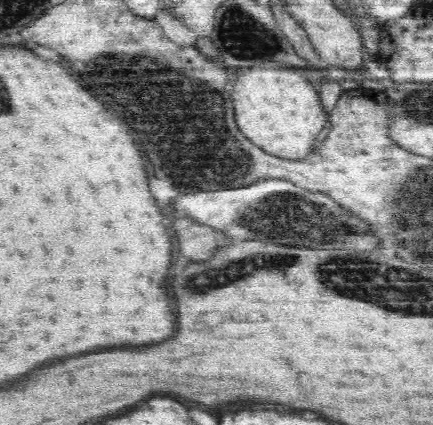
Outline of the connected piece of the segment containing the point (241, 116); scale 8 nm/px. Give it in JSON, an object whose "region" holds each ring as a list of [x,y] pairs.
{"region":[[[277,64],[261,66],[261,70],[247,70],[245,78],[237,78],[233,106],[239,130],[267,154],[285,160],[307,158],[317,143],[319,132],[328,117],[321,106],[318,92],[301,68]]]}

